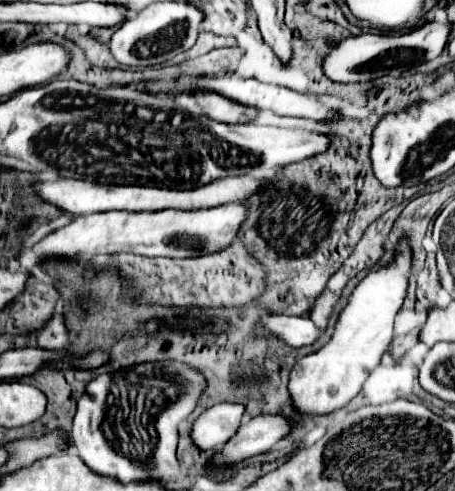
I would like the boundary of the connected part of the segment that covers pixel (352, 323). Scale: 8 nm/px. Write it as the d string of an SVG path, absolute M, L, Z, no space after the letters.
M403 236L395 246L395 258L389 264L379 266L377 270L369 270L369 274L363 280L359 280L359 284L353 288L345 308L339 312L335 330L333 330L331 338L327 340L327 344L321 346L317 352L303 356L293 366L291 380L289 380L289 392L293 398L293 406L299 412L303 412L303 414L327 414L327 412L333 412L333 410L345 406L351 398L355 398L359 394L363 382L377 368L383 352L389 348L391 332L393 332L393 320L395 320L397 312L401 310L403 300L407 296L407 288L409 288L411 260L413 260L411 242L407 236Z

